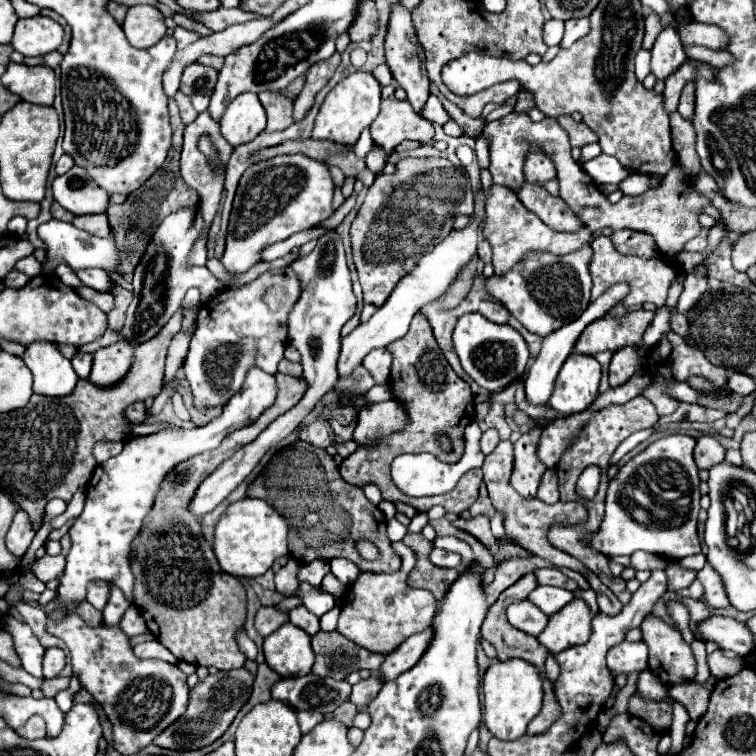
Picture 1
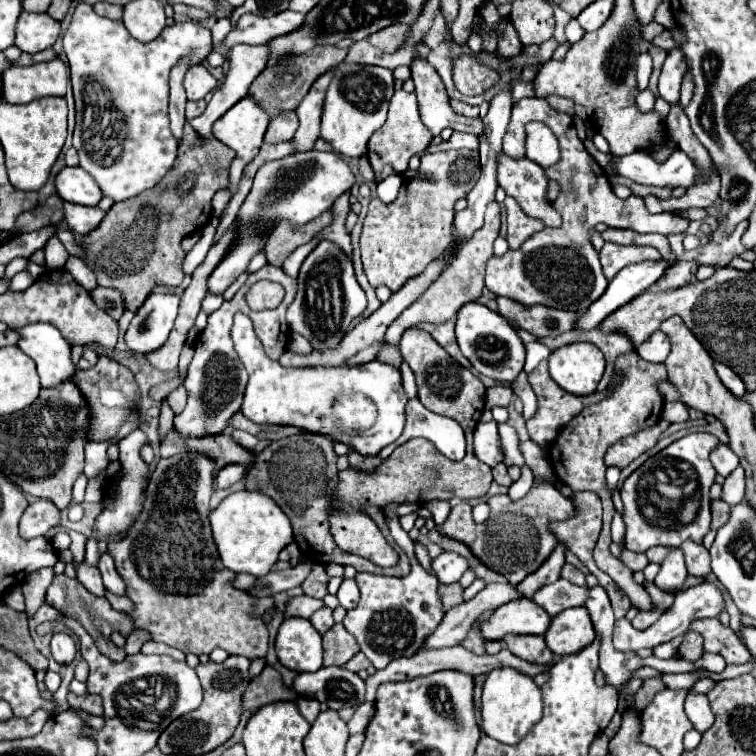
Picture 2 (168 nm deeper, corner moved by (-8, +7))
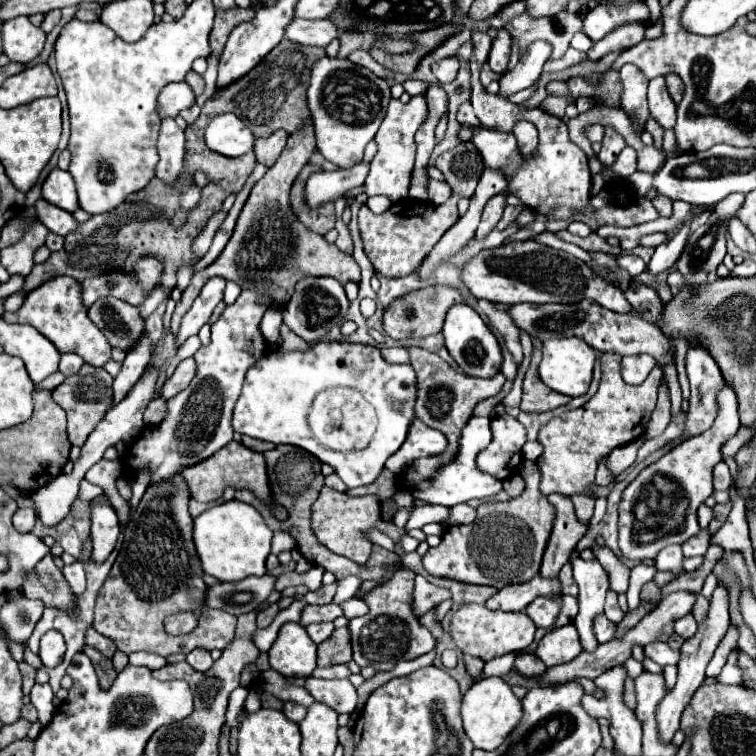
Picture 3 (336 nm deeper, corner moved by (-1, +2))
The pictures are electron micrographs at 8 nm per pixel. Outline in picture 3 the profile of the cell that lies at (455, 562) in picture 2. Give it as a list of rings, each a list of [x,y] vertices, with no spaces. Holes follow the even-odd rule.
[[[415,577],[415,591],[413,591],[413,613],[423,617],[427,611],[435,609],[441,601],[449,599],[449,591],[443,587],[431,585],[425,577]]]

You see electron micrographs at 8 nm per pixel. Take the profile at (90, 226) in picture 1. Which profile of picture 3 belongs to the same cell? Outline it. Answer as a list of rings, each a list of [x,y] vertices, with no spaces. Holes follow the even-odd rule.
[[[39,199],[35,203],[35,211],[37,211],[37,219],[41,223],[45,223],[45,227],[51,231],[51,233],[57,233],[61,237],[69,235],[71,231],[75,231],[79,227],[79,223],[73,219],[71,213],[59,209],[59,207],[53,207],[51,203],[47,203],[45,199]]]

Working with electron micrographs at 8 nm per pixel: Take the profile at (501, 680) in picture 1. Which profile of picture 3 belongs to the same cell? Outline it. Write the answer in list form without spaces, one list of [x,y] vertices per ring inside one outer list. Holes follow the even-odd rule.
[[[499,677],[481,679],[473,683],[469,691],[463,695],[463,705],[461,705],[463,729],[477,749],[485,749],[485,751],[497,749],[505,741],[505,737],[515,729],[521,717],[523,717],[521,699],[517,699],[511,687],[503,683]]]

